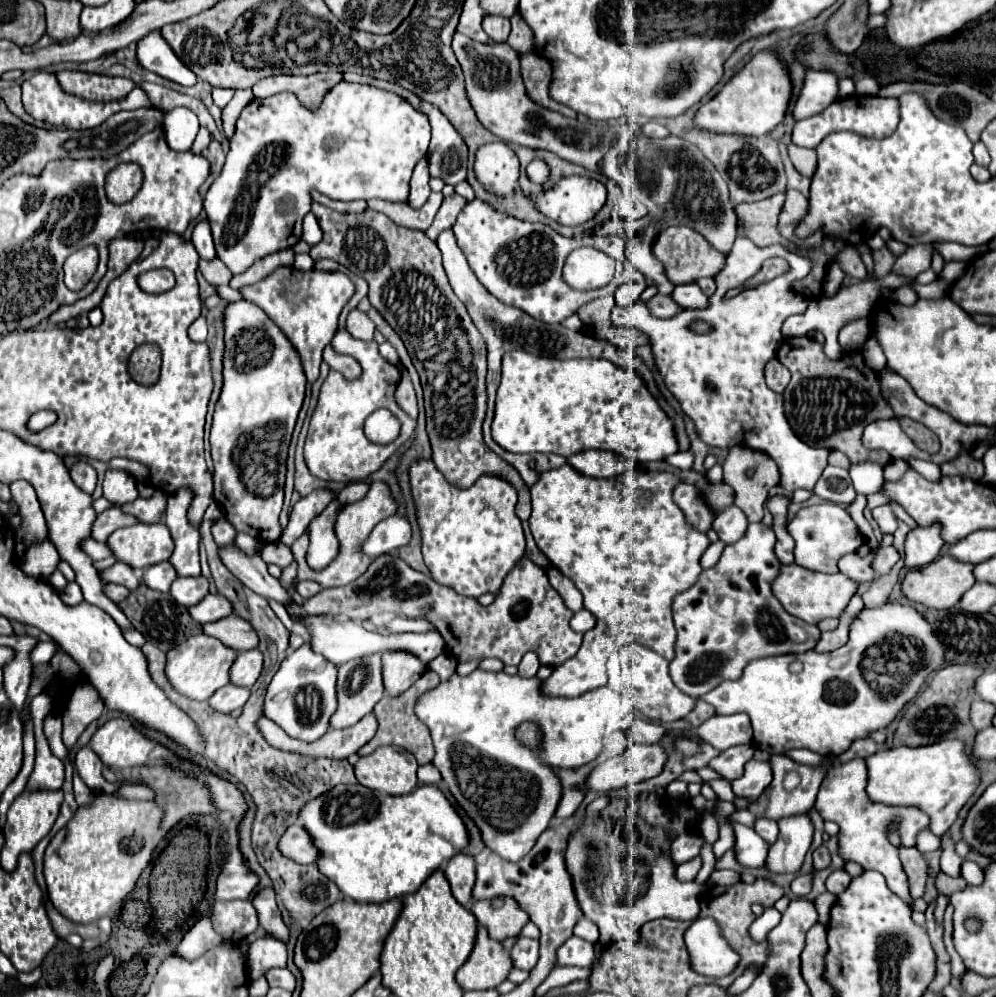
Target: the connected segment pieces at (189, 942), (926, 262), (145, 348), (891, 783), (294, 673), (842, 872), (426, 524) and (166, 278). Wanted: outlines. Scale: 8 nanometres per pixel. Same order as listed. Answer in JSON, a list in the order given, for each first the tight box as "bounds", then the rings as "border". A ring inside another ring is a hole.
[{"bounds":[176,917,222,961],"border":[[[204,917],[184,935],[176,953],[182,955],[184,959],[192,961],[192,959],[198,959],[200,955],[204,955],[208,949],[216,947],[218,943],[222,943],[222,935],[214,929],[212,919]]]},{"bounds":[892,245,934,279],"border":[[[914,245],[914,247],[908,247],[908,251],[896,259],[892,271],[900,273],[900,275],[908,275],[910,279],[914,279],[918,273],[930,269],[932,253],[934,253],[932,245]]]},{"bounds":[128,343,160,385],"border":[[[152,343],[140,345],[128,361],[130,377],[140,385],[154,385],[160,377],[160,347]]]},{"bounds":[866,739,980,837],"border":[[[946,739],[924,747],[894,747],[878,751],[866,759],[868,795],[884,805],[916,805],[930,815],[930,831],[942,837],[958,819],[958,813],[980,785],[980,769],[972,755],[966,755],[966,743]]]},{"bounds":[264,641,338,743],"border":[[[306,641],[300,649],[292,651],[282,661],[278,673],[274,675],[272,683],[268,685],[266,699],[264,699],[264,713],[266,713],[266,717],[272,719],[278,727],[282,727],[294,739],[300,739],[300,741],[306,741],[306,743],[312,743],[312,741],[320,739],[330,729],[328,723],[330,723],[330,717],[336,711],[336,673],[338,673],[336,665],[328,663],[328,659],[324,659],[318,653],[314,653],[310,641]],[[310,687],[314,689],[312,693],[318,693],[318,697],[322,701],[322,711],[320,711],[318,703],[306,701],[306,695],[310,695],[310,691],[306,691],[306,689],[310,689]],[[296,695],[298,695],[298,705],[302,709],[302,717],[300,717],[300,709],[296,705]]]},{"bounds":[826,869,852,895],"border":[[[834,869],[826,879],[826,889],[834,895],[840,895],[848,887],[850,881],[852,881],[852,877],[848,875],[846,869]]]},{"bounds":[410,461,524,599],"border":[[[418,461],[410,469],[410,483],[414,491],[414,501],[418,507],[418,525],[422,531],[422,555],[436,583],[452,587],[456,593],[478,599],[484,593],[498,595],[508,571],[524,555],[524,533],[522,523],[514,513],[516,489],[502,477],[482,475],[470,489],[456,489],[444,475],[436,469],[432,461]]]},{"bounds":[140,269,174,293],"border":[[[156,269],[140,275],[140,289],[146,293],[164,293],[174,287],[174,275],[168,269]]]}]

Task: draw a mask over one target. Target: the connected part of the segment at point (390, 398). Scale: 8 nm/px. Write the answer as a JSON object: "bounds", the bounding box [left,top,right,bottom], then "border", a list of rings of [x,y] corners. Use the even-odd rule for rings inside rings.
{"bounds":[304,331,416,483],"border":[[[338,331],[336,337],[332,339],[332,347],[338,353],[356,357],[362,365],[362,375],[358,379],[348,381],[340,373],[330,371],[330,375],[326,377],[326,381],[320,389],[320,399],[318,399],[316,411],[310,419],[304,445],[304,458],[310,473],[319,479],[326,477],[326,481],[342,481],[342,483],[364,481],[372,473],[376,473],[394,455],[394,451],[398,447],[402,447],[410,439],[410,435],[416,427],[416,421],[410,419],[398,407],[398,403],[394,399],[394,391],[400,383],[400,371],[396,365],[388,363],[378,353],[376,341],[358,341],[358,339],[352,339],[348,335],[348,331]],[[380,407],[386,407],[386,409],[380,409]],[[388,409],[402,421],[402,433],[400,433],[400,421]]]}

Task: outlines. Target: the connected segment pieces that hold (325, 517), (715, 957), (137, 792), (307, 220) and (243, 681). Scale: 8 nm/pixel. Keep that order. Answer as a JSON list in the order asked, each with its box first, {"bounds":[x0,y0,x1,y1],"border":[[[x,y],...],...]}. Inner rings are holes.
[{"bounds":[306,501,340,569],"border":[[[332,501],[320,515],[315,517],[306,530],[309,535],[308,565],[312,569],[324,569],[338,553],[338,541],[334,535],[334,521],[340,503]]]},{"bounds":[684,919,740,979],"border":[[[698,919],[684,937],[692,967],[696,971],[718,979],[736,969],[740,955],[728,945],[720,931],[720,925],[714,919]]]},{"bounds":[118,785,154,799],"border":[[[126,785],[118,791],[118,795],[124,797],[124,799],[154,799],[154,789],[144,787],[144,785],[140,785],[140,787]]]},{"bounds":[302,213,322,245],"border":[[[308,213],[304,217],[304,233],[302,233],[302,239],[308,243],[308,245],[316,245],[322,241],[322,229],[316,221],[316,217],[312,213]]]},{"bounds":[230,649,264,687],"border":[[[260,649],[242,651],[230,669],[230,681],[234,685],[252,687],[262,673],[262,665],[264,665],[264,655]]]}]

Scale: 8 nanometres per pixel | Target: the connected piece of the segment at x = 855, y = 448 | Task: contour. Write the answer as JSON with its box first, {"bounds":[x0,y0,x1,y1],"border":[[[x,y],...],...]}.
{"bounds":[778,337,892,463],"border":[[[792,337],[784,339],[778,351],[778,361],[792,373],[792,379],[784,391],[784,413],[800,441],[810,447],[838,449],[850,459],[850,463],[890,463],[890,455],[886,451],[868,451],[862,445],[864,427],[878,419],[890,419],[892,407],[882,397],[878,373],[866,367],[860,353],[844,353],[844,357],[832,361],[824,355],[824,347],[816,339]]]}

